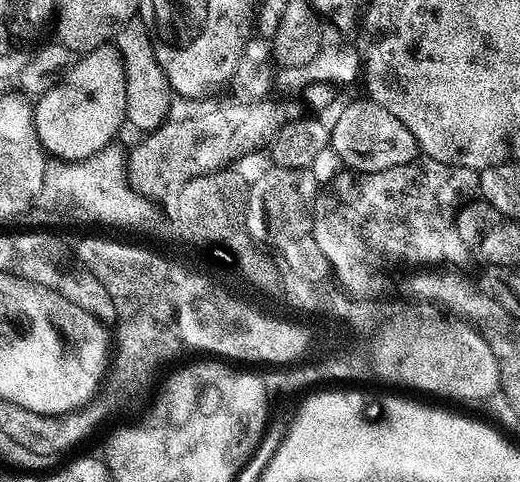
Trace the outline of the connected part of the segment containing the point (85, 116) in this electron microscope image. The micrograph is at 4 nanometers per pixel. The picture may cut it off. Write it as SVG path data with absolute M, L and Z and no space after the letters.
M109 43L97 49L92 49L89 53L77 56L76 62L68 68L68 74L54 87L50 87L50 91L46 91L41 97L35 98L32 114L34 115L34 127L38 131L40 145L43 147L45 154L52 156L53 153L54 156L52 157L57 162L87 162L88 158L96 153L107 150L115 142L112 140L119 135L120 128L125 128L126 125L126 71L115 44Z

